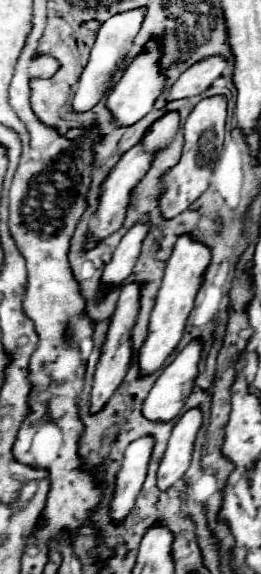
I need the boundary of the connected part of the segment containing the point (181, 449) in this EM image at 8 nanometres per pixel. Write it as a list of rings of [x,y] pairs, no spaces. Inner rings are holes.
[[[198,407],[188,409],[174,425],[164,459],[160,461],[160,467],[158,467],[158,487],[160,489],[172,487],[176,481],[182,479],[182,475],[190,467],[194,441],[200,431],[200,425],[202,425],[202,411]]]

